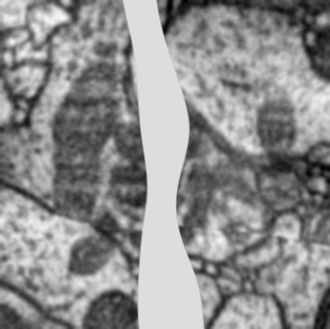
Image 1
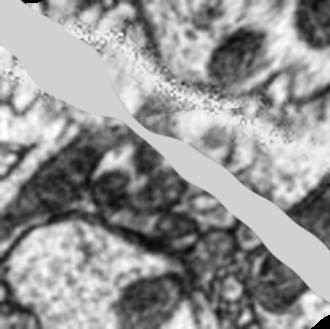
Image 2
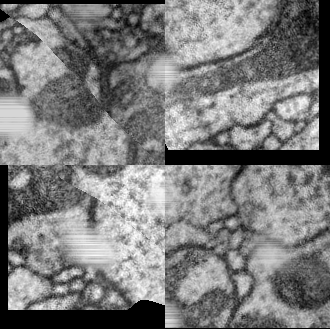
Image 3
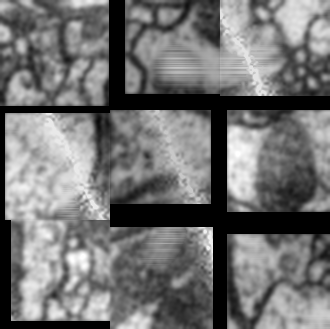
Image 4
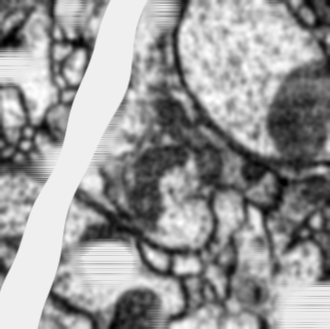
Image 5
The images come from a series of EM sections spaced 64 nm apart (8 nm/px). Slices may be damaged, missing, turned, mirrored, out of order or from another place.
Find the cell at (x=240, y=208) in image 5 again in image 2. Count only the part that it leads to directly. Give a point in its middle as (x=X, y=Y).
(x=243, y=155)

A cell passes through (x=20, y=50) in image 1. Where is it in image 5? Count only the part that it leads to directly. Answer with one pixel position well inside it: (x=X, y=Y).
(x=62, y=51)

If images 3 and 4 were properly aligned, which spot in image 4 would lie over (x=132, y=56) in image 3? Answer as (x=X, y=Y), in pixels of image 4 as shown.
(x=56, y=49)

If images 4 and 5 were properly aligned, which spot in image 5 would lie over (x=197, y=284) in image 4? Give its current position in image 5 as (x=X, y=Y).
(x=141, y=168)

